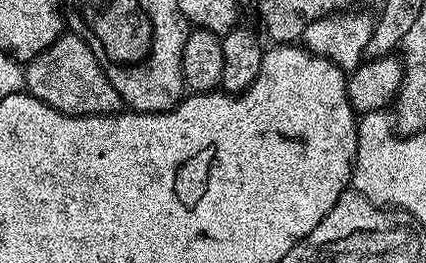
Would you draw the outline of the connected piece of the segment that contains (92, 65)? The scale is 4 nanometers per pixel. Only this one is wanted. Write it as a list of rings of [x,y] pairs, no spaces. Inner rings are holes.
[[[66,31],[23,68],[24,91],[68,116],[111,116],[122,111],[121,95],[107,78],[91,46],[76,32]]]

